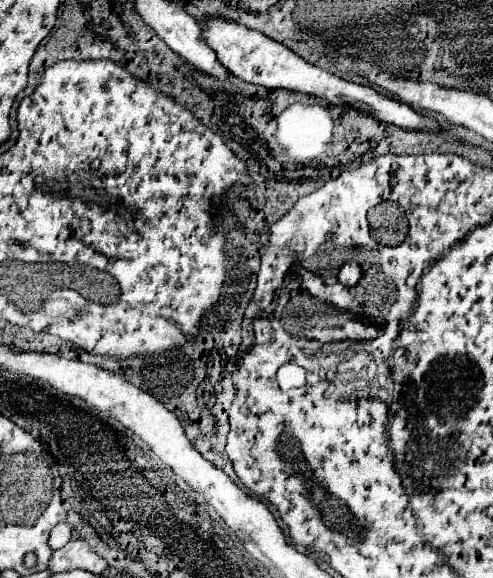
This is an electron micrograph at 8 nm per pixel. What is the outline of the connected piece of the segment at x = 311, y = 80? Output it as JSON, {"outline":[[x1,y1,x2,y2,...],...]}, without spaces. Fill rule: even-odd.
{"outline":[[222,16,204,18,202,40,216,52,216,58,222,66,228,68,230,74,242,78,244,82,260,84,266,88,284,88,284,90,292,90,292,92,318,96,322,100,328,100,330,104,362,110,362,112,374,116,376,120,384,120,384,122,396,124,400,128,418,128,418,130,430,130,430,132,436,132,436,128,440,128,432,118,426,118,426,116,414,112,412,106,406,106,400,100,382,96,382,94,374,92,370,86,346,82,332,72,326,72,314,64,308,64,306,60,296,56,292,50,288,50,284,44,268,38,266,34,262,34,258,30,246,28,242,24,226,20]]}

